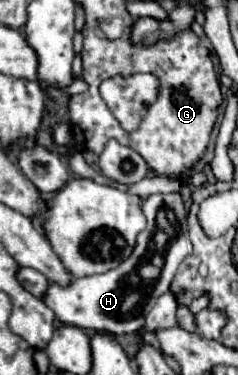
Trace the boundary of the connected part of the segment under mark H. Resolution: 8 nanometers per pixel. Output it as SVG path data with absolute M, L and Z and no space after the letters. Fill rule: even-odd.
M177 192L153 194L145 198L143 212L147 216L147 228L139 234L133 254L119 264L119 268L105 274L75 278L69 286L61 288L51 284L43 302L55 312L57 320L83 330L125 334L141 332L145 326L145 314L155 306L155 300L169 292L169 284L179 264L189 256L191 242L187 232L187 210ZM167 212L167 220L159 222L157 214Z

